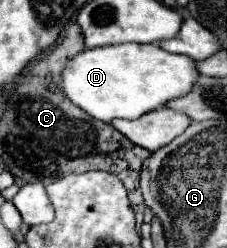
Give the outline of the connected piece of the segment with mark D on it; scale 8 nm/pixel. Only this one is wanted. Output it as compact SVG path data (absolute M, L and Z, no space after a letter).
M109 44L109 46L97 46L97 48L83 50L75 58L71 58L61 72L61 90L75 106L79 106L89 116L101 122L111 122L113 118L133 120L149 110L157 110L165 106L169 98L177 98L185 94L185 90L193 86L197 76L199 74L195 70L195 60L189 56L165 52L155 44Z

